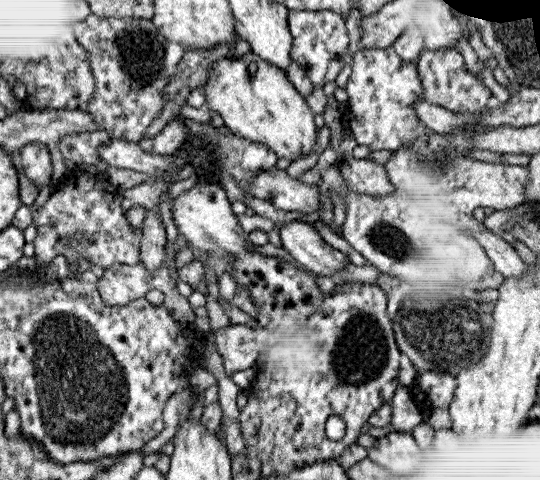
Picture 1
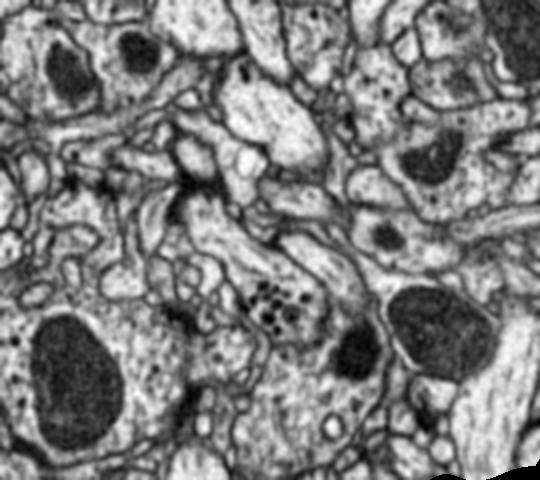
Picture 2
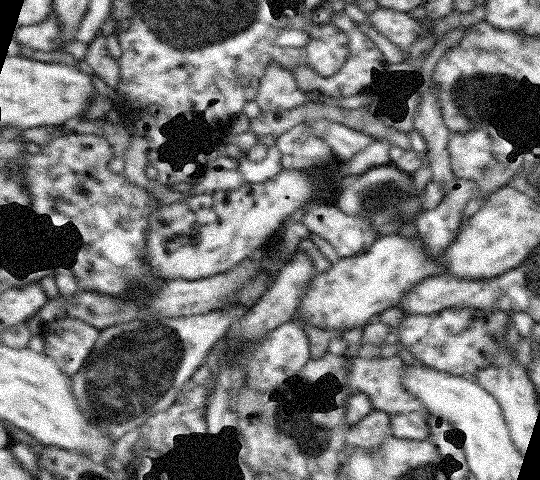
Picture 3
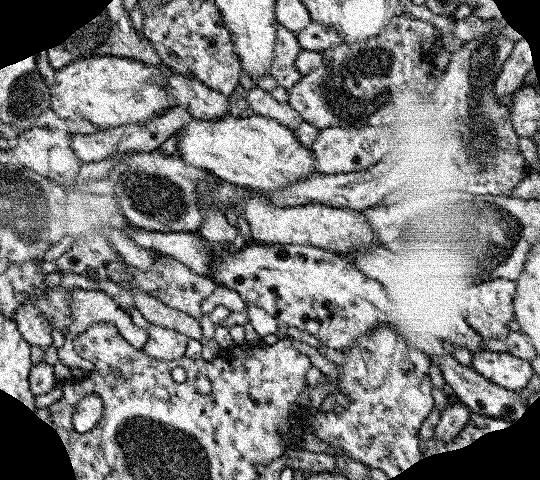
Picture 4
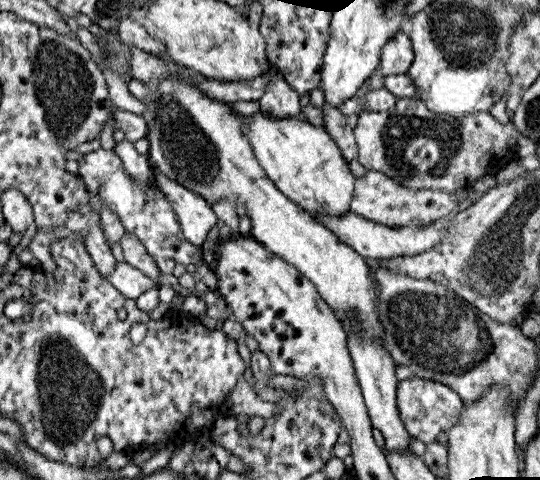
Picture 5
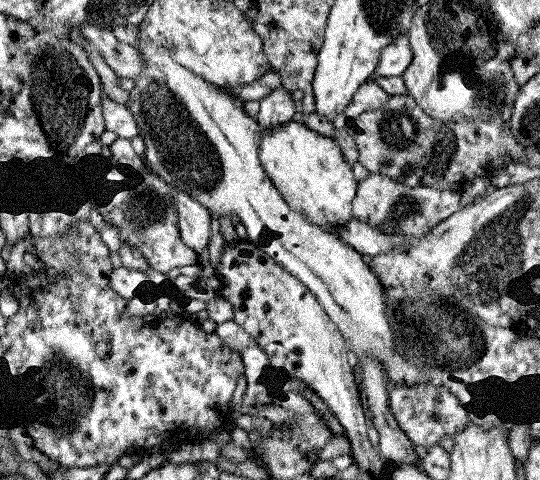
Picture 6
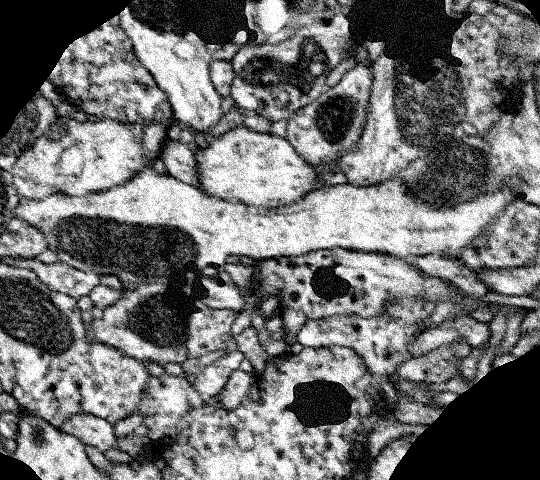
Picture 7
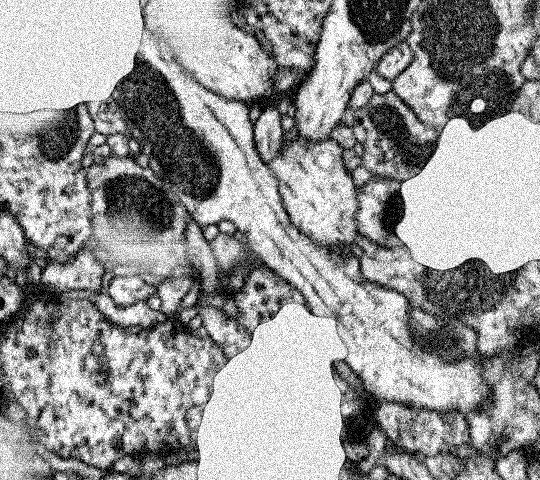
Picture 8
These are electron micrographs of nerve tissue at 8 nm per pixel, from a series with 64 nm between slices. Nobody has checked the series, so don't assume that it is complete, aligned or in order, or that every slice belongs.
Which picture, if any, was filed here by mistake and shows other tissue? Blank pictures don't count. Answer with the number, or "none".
none

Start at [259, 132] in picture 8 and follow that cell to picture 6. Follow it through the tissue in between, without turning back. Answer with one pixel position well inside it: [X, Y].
[276, 108]

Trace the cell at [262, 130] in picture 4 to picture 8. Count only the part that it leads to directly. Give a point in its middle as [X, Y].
[320, 199]

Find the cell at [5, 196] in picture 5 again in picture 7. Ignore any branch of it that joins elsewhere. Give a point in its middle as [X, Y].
[90, 429]

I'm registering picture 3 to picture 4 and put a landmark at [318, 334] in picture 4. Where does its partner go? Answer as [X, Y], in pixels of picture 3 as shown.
[170, 204]

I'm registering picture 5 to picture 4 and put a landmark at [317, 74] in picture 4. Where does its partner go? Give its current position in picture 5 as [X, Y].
[392, 118]

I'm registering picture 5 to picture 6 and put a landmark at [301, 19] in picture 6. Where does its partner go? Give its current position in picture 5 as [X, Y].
[301, 19]

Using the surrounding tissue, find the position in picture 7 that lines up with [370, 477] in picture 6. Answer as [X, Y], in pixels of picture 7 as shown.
[515, 317]

